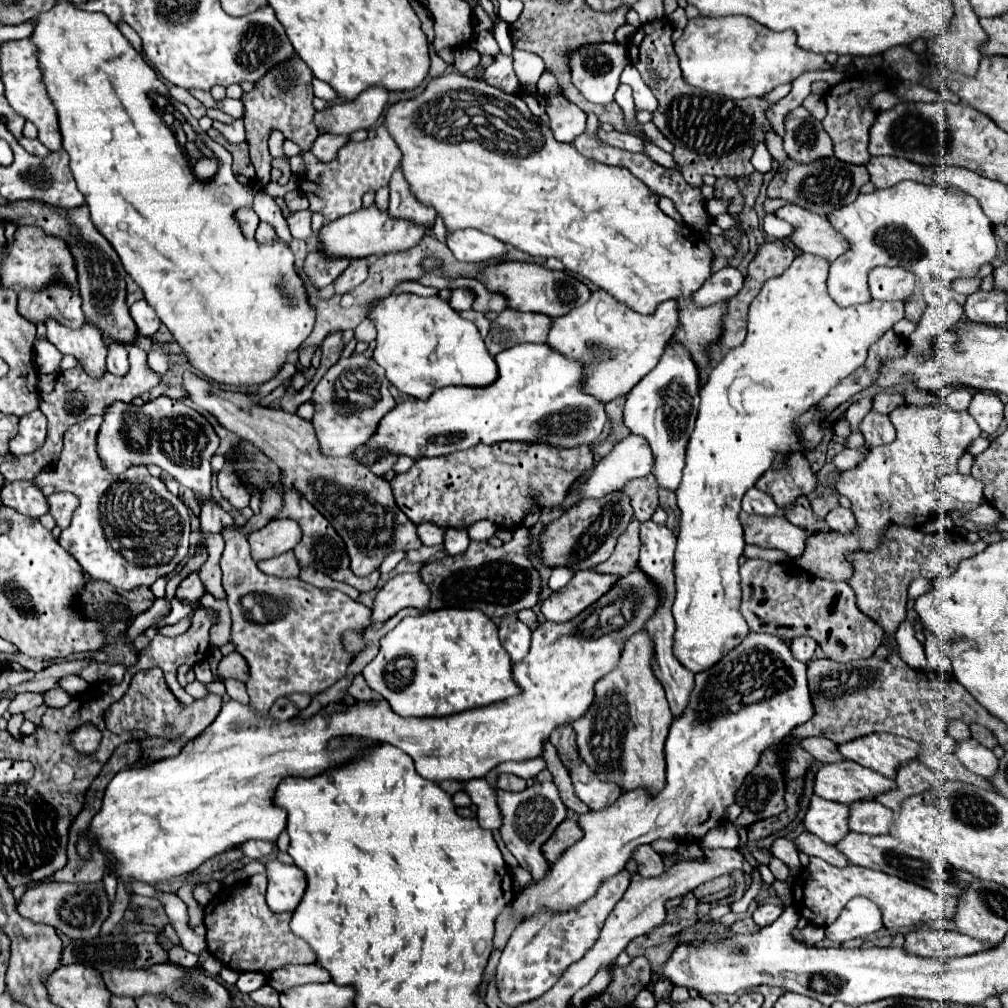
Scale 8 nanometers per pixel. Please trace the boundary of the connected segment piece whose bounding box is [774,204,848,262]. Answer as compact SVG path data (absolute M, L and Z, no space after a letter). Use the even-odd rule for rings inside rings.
M786 204L774 214L792 226L792 234L786 238L786 242L802 252L810 252L832 262L848 250L848 242L844 242L844 238L832 230L824 216L812 214L794 204Z

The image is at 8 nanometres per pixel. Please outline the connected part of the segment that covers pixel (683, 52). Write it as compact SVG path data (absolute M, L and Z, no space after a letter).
M698 16L698 18L692 18L692 20L688 20L684 34L676 40L674 50L676 50L676 56L680 58L680 68L682 68L684 80L700 90L706 90L708 94L715 94L721 98L762 97L762 94L770 92L772 88L776 88L780 84L794 82L804 72L834 70L834 64L828 64L822 54L802 50L796 44L796 34L792 30L772 32L770 28L758 24L756 20L752 20L748 16L724 16L724 18Z

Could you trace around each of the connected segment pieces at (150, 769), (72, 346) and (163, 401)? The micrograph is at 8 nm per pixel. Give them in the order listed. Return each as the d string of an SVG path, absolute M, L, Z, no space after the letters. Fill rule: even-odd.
M636 566L630 574L620 576L618 582L600 600L596 600L592 606L588 606L570 622L566 624L538 622L538 626L532 630L532 646L528 656L520 662L520 666L514 666L516 684L522 686L524 694L516 698L508 698L504 702L484 706L484 708L466 710L454 716L402 718L388 706L388 702L370 700L370 702L356 702L352 706L342 706L342 704L326 706L324 714L320 712L310 716L310 722L286 720L276 724L270 716L256 716L250 704L238 704L230 700L222 706L216 720L192 742L188 742L178 756L156 760L156 762L138 760L136 764L116 772L104 792L100 810L92 816L88 830L80 834L80 840L76 842L76 852L80 860L86 862L92 858L92 848L96 846L106 858L106 866L116 874L118 880L124 882L128 896L132 896L134 894L132 882L162 884L170 878L184 876L196 870L208 858L224 850L230 850L240 842L246 842L246 840L274 842L278 834L286 828L286 812L282 808L276 808L272 802L274 790L282 778L316 776L326 768L346 762L348 758L356 756L360 750L376 742L388 742L400 748L402 752L406 752L414 760L416 772L432 782L440 782L440 780L464 782L472 778L484 778L486 772L492 770L492 766L498 766L500 762L508 762L508 760L522 762L522 760L538 758L544 752L546 740L558 726L572 724L586 714L586 710L594 700L594 684L618 666L626 640L632 634L644 630L646 622L656 614L660 604L662 604L662 590L648 574L644 574ZM620 596L636 598L632 620L626 622L626 626L620 630L594 638L594 632L598 630L600 610L604 606L614 604ZM334 736L346 738L344 754L326 752L326 742Z
M48 318L46 322L46 336L48 340L62 352L62 354L74 354L80 360L80 366L88 370L88 374L104 374L104 338L102 332L96 330L96 324L84 322L80 330L68 328L60 324L56 318Z
M158 396L140 406L132 402L112 402L104 410L102 418L104 422L96 436L96 454L110 474L122 474L130 466L156 464L174 476L182 486L192 488L204 498L200 512L200 524L204 532L220 532L224 526L234 524L232 516L218 506L212 496L210 458L216 454L220 438L214 426L202 414L190 408L176 412L176 400Z

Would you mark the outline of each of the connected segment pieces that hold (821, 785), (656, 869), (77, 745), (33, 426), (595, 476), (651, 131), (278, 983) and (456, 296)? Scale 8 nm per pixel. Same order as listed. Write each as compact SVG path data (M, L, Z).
M850 760L822 764L814 778L814 792L840 804L874 798L880 790L888 790L888 786L892 786L892 780Z
M644 844L644 846L638 846L634 852L632 852L632 860L636 860L638 864L638 872L646 878L652 878L652 876L660 876L664 872L664 862L662 858L652 850L652 846Z
M82 724L78 730L68 734L70 746L82 754L90 754L100 746L102 732L94 724Z
M34 410L32 414L26 414L20 418L20 430L10 440L10 452L12 454L32 454L38 450L46 440L46 424L48 420L40 410Z
M632 434L618 442L590 472L582 486L582 498L600 498L612 490L624 488L630 478L648 476L656 458L644 436Z
M640 124L640 128L644 130L644 134L646 134L658 148L662 148L664 152L670 152L670 154L672 154L674 146L670 144L670 140L666 140L666 138L660 134L660 130L658 130L654 124Z
M288 964L270 972L268 984L276 992L286 992L310 982L330 982L330 974L320 964Z
M456 288L452 290L452 296L450 296L450 306L454 310L470 310L474 304L474 292L472 290L466 290L466 288Z

